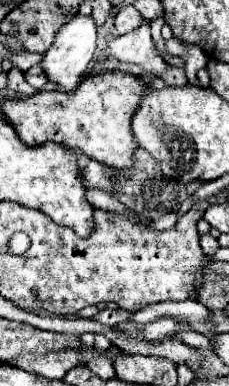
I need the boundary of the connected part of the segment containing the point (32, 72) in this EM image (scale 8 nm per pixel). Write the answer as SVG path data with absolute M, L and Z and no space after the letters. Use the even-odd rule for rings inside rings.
M34 65L34 67L30 67L26 73L24 73L24 77L26 77L26 81L36 89L36 91L40 91L44 85L46 85L46 77L44 77L44 73L40 73L40 65Z

